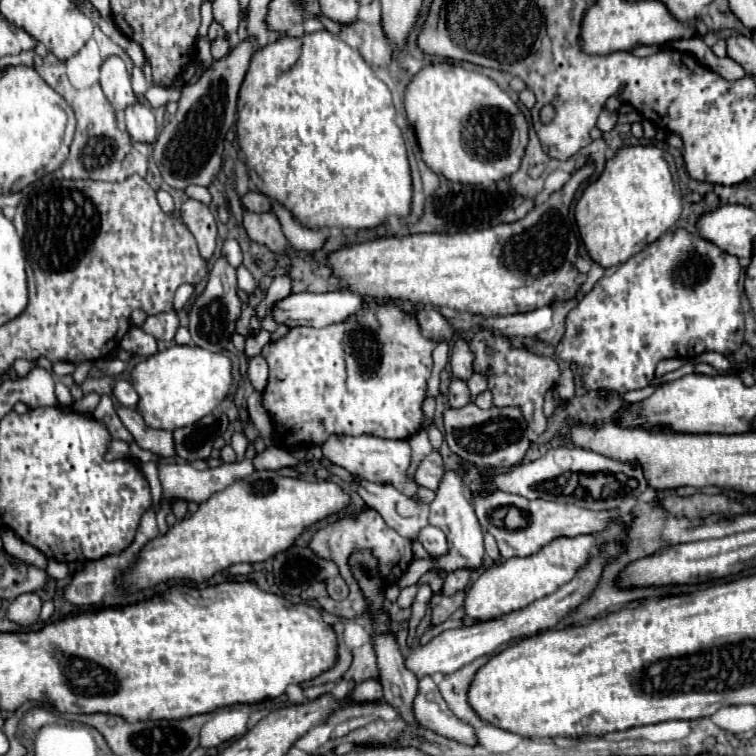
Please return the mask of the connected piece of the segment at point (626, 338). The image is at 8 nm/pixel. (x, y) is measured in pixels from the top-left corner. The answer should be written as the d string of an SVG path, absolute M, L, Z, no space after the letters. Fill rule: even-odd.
M685 229L669 231L661 239L651 243L647 249L643 249L641 253L637 253L635 257L631 257L629 261L625 261L623 265L613 269L609 275L605 273L595 283L595 287L587 295L583 295L583 299L577 303L577 307L573 307L567 313L567 317L565 317L565 333L563 333L561 341L555 347L555 357L571 361L571 363L577 365L577 369L581 373L581 383L583 383L585 389L611 389L611 391L623 395L627 391L635 391L635 389L647 387L651 383L651 379L653 379L657 363L663 361L663 359L673 359L673 357L691 359L691 357L697 357L697 355L707 353L707 351L717 351L717 353L723 353L723 355L729 355L729 353L733 353L735 349L741 347L743 331L745 331L743 311L741 311L741 293L739 293L739 285L737 285L739 283L739 275L741 275L741 265L739 265L739 259L735 255L725 253L723 249L713 245L711 241L703 239L701 235L689 233Z

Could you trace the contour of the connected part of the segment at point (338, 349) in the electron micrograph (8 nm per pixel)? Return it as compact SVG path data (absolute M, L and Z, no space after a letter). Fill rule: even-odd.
M369 303L359 315L355 315L353 323L345 323L345 325L337 323L337 325L327 325L321 329L299 325L299 331L293 331L291 335L281 337L279 341L267 343L261 349L261 355L265 357L265 361L269 365L269 383L263 391L263 407L275 423L275 427L273 427L277 431L275 445L281 449L293 451L299 445L303 445L303 447L309 443L323 445L329 435L373 435L373 437L383 437L383 439L409 439L411 435L415 435L421 429L421 423L423 423L423 401L425 401L425 391L427 391L427 379L433 369L433 359L431 359L433 349L435 349L435 343L431 343L429 339L423 339L423 335L419 335L419 327L415 327L415 317L411 313L403 311L401 307L381 305L381 303ZM343 339L347 339L345 341L347 369L345 369L345 359L343 359Z

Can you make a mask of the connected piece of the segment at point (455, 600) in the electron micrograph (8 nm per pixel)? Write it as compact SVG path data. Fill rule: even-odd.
M441 593L433 595L431 599L431 611L433 611L433 625L439 625L447 617L451 617L459 607L463 607L465 593L455 593L451 597L445 597Z

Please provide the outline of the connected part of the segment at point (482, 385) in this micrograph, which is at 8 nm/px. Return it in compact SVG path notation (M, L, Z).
M473 373L471 379L467 381L469 385L469 391L473 397L477 397L479 393L483 393L487 389L487 375L485 373Z

